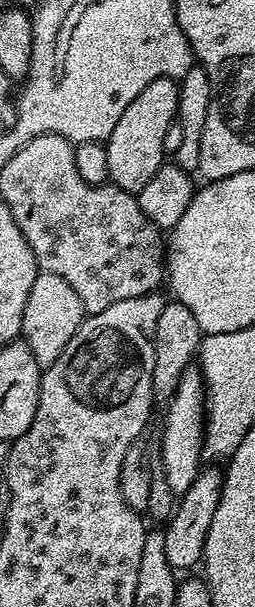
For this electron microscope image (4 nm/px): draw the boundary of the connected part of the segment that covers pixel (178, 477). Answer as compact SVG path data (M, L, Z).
M188 367L181 373L178 386L167 401L165 426L161 429L159 443L160 457L163 461L167 484L175 495L180 495L195 483L203 468L201 452L205 446L205 419L207 416L207 398L205 396L205 378L200 368Z

